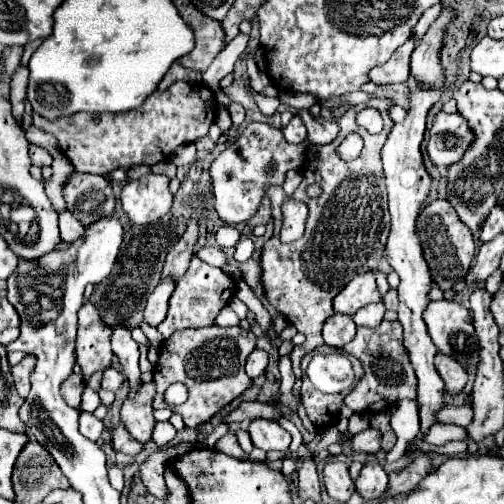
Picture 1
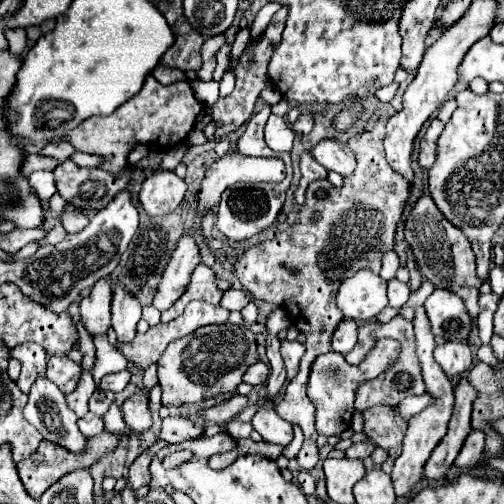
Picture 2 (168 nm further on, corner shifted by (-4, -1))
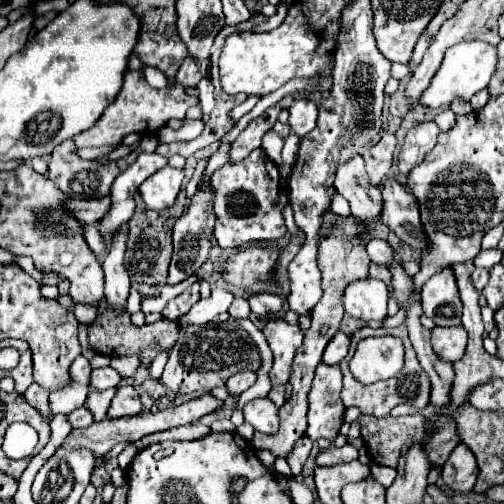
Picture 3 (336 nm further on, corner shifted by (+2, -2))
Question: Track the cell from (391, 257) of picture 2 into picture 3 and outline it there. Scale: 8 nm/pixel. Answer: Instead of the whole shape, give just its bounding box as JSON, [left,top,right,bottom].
[366,240,392,264]

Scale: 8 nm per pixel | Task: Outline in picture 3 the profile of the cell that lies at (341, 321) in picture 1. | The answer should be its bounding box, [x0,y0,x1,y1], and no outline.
[322,332,350,366]

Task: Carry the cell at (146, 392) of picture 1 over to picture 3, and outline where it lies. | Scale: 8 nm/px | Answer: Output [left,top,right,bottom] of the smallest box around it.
[108,386,142,418]

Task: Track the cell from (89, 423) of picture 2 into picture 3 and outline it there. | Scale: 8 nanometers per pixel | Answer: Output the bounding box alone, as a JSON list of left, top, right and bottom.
[68,406,94,428]

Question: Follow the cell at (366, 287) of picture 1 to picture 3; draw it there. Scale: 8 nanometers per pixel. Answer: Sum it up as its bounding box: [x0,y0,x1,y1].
[344,278,388,320]

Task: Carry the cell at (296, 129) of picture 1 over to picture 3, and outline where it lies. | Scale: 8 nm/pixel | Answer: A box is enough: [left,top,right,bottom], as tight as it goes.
[290,100,318,136]

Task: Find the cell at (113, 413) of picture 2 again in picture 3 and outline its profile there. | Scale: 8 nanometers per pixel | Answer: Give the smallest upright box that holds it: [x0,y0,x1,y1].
[86,388,116,422]

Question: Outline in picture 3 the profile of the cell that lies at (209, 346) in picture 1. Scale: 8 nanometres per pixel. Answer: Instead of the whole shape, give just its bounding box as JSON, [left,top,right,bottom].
[162,322,262,394]

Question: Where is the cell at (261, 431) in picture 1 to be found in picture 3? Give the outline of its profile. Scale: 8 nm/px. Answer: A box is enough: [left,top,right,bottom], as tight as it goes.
[244,398,278,434]

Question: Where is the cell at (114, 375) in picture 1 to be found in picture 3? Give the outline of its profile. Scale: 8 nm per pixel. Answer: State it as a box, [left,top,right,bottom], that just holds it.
[92,366,122,390]

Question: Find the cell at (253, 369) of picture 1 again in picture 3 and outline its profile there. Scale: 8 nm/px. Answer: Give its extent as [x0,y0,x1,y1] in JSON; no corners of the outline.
[226,370,256,396]

